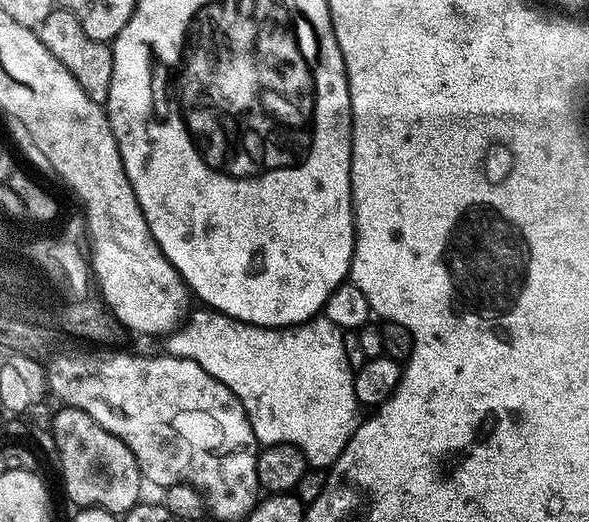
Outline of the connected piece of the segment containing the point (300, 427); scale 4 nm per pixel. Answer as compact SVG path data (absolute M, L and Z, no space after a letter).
M190 311L189 321L174 327L164 337L164 351L171 356L195 361L207 370L207 374L211 374L211 378L229 388L231 394L239 398L258 445L294 444L314 469L325 470L334 464L339 454L343 454L359 423L354 370L348 365L344 350L344 331L337 328L335 322L324 318L292 324L290 328L260 328L254 324L235 322L222 312L201 311L205 312Z

